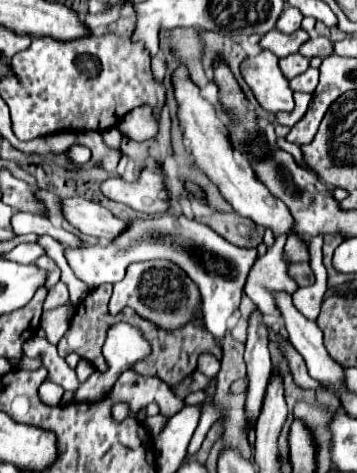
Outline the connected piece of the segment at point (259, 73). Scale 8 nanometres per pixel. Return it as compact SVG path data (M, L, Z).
M261 50L257 56L249 56L241 64L241 74L249 84L253 96L267 112L293 110L293 90L287 78L281 74L277 56L269 50Z

